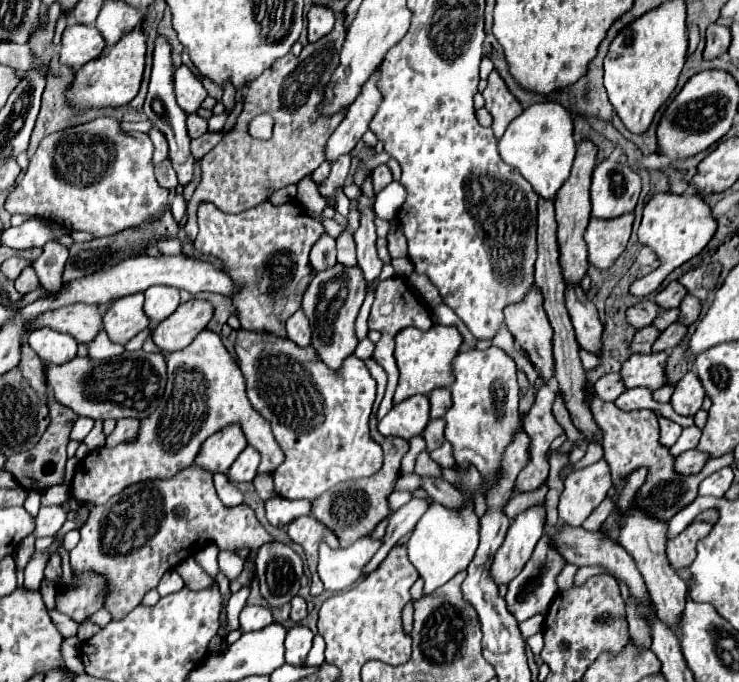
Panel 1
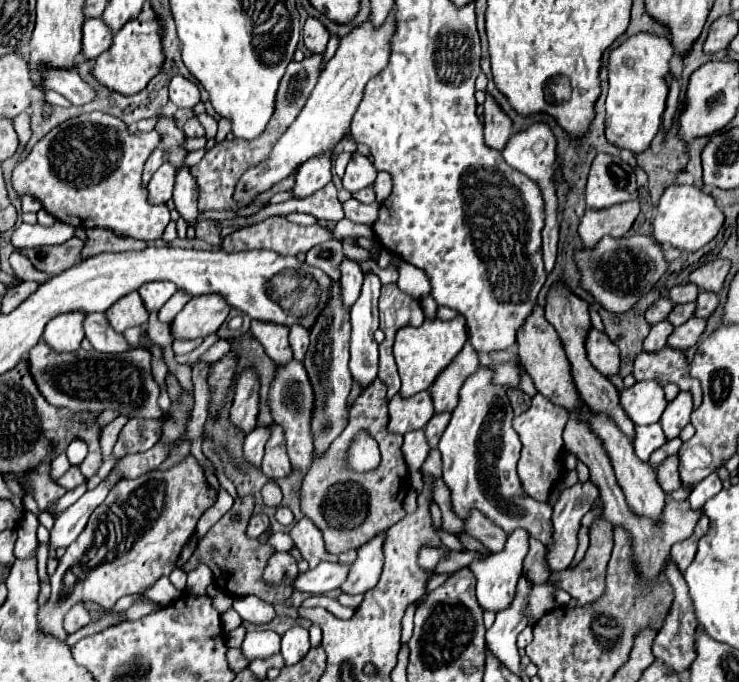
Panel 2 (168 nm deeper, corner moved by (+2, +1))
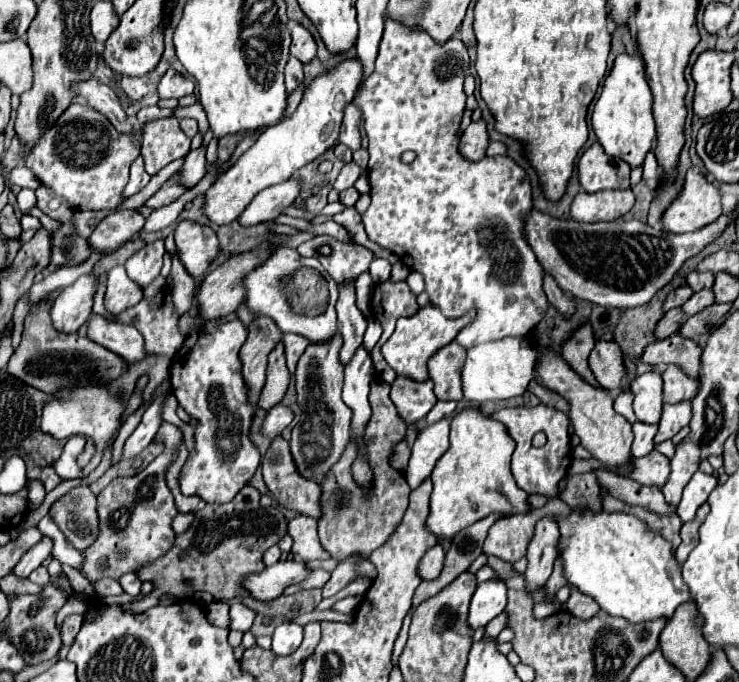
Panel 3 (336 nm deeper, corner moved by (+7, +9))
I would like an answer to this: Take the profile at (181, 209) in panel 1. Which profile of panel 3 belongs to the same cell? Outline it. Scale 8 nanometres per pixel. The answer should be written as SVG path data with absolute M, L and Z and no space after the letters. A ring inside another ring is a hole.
M163 240L149 242L125 262L127 274L133 282L137 282L141 286L147 286L153 278L159 276L161 266L163 266L163 254L165 254L163 244L165 244Z

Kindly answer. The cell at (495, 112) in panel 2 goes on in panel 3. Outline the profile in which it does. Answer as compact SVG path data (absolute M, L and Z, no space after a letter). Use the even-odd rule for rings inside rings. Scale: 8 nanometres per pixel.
M473 122L465 128L461 140L459 140L459 150L463 152L463 156L467 156L467 160L481 160L485 158L485 150L487 150L487 130L485 130L485 122Z

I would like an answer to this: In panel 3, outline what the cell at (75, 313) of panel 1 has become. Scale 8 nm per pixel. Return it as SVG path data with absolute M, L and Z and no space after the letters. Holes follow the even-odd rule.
M103 316L91 318L87 336L93 342L97 342L97 344L105 346L107 350L115 352L117 356L121 356L127 364L139 362L147 356L143 336L137 328L131 328L131 326L119 324L119 322L111 322Z

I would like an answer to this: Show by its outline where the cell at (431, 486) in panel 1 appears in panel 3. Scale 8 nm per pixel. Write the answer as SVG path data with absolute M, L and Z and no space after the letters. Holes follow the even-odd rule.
M551 498L543 508L497 520L489 528L483 552L497 556L511 564L521 560L533 538L533 528L537 524L537 520L541 520L543 516L555 516L555 512L559 516L568 516L571 508L563 500Z

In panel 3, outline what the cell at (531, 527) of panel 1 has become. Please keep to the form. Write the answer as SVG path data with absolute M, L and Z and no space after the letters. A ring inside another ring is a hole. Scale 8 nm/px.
M491 580L485 584L479 584L469 606L469 628L477 630L487 626L495 616L503 612L507 604L507 586L503 582Z

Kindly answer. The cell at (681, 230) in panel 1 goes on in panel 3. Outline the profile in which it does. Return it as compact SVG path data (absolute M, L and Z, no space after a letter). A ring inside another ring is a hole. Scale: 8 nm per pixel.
M689 170L681 196L663 216L665 230L673 234L695 232L723 214L719 190L699 172Z

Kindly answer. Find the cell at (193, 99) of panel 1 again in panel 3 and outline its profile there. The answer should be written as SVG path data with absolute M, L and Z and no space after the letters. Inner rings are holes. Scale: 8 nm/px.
M169 68L159 82L159 98L181 98L193 94L193 82L179 74L175 68Z

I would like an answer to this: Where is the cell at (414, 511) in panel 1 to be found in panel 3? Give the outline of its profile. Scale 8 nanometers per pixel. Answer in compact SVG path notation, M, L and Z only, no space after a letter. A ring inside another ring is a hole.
M349 558L349 560L345 560L343 564L339 564L333 570L329 582L323 586L323 598L329 598L329 596L337 594L341 588L345 588L357 576L371 576L371 578L375 578L377 570L373 568L373 564L369 560L363 560L363 558Z

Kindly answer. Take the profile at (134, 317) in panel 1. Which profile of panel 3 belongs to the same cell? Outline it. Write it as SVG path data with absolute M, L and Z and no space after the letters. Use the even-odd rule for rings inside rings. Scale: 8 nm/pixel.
M115 266L109 272L107 282L107 294L105 294L105 308L109 314L119 314L131 306L135 306L143 298L143 288L135 284L127 272L125 266Z

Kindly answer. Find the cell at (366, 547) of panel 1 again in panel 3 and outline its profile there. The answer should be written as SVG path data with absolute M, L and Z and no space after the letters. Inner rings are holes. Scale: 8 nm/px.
M279 560L277 564L263 568L261 572L253 572L241 580L243 588L251 598L267 604L283 594L287 586L299 584L307 576L307 568L303 562L295 560Z

